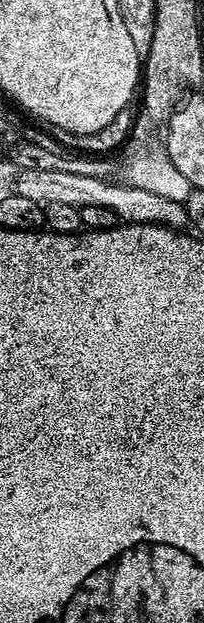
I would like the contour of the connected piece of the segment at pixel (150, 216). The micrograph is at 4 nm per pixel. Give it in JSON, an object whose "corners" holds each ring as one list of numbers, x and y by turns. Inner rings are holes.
{"corners":[[32,167,17,172,18,187,16,193,20,197,28,197,32,201,41,203,59,203,72,205,76,208,88,205,104,205,104,209,112,209,112,213,122,223,158,223,162,227,182,229,187,226,186,208,183,204,170,201,167,197,150,193,145,189,138,189,123,185,121,182,110,183,105,178,75,174,71,169,51,169,48,167]]}

